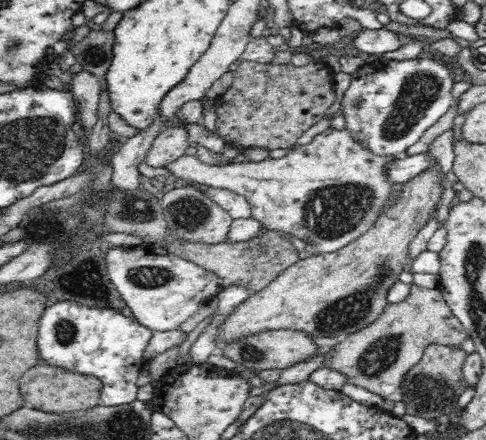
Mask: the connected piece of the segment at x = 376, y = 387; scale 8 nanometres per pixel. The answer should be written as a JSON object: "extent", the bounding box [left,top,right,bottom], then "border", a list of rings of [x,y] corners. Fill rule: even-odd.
{"extent":[329,285,469,402],"border":[[[412,285],[411,290],[404,302],[390,303],[373,324],[342,338],[334,347],[329,367],[346,375],[350,384],[394,402],[403,400],[403,380],[422,360],[427,346],[441,344],[460,349],[469,334],[446,304],[440,288]]]}

